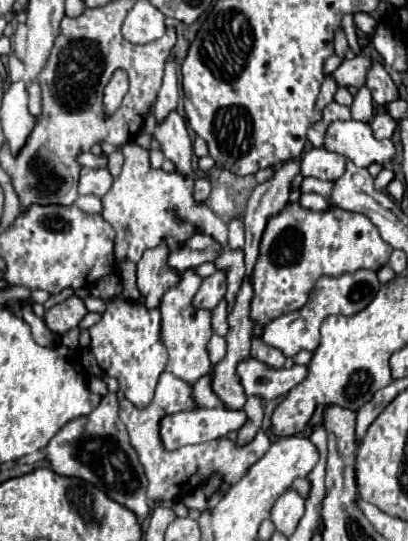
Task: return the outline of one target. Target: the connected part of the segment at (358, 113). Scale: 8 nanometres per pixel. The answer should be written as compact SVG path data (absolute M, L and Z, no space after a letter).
M359 91L353 99L353 105L351 105L351 117L357 119L357 121L363 121L363 123L369 123L373 119L373 99L371 99L371 93L369 91Z

